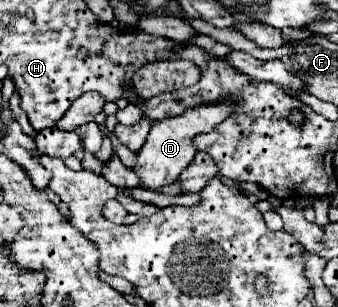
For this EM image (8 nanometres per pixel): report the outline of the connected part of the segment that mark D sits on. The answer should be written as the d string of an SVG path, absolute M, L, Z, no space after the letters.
M226 99L226 103L204 103L204 105L192 107L190 111L184 111L174 119L156 121L154 127L150 129L150 135L144 147L138 153L138 163L132 169L144 181L144 187L150 191L158 191L160 187L174 183L196 155L196 147L192 139L198 133L210 133L218 123L222 123L222 119L226 119L226 115L232 115L234 111L232 107L234 103L230 103L230 99Z

